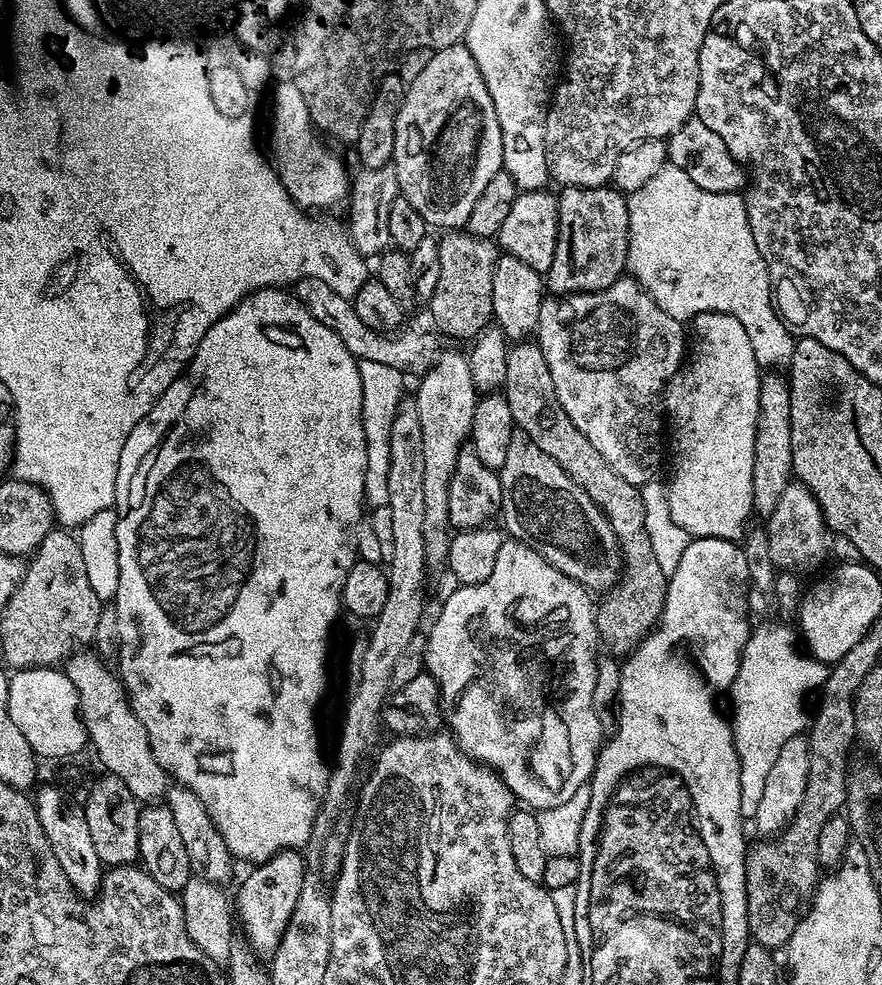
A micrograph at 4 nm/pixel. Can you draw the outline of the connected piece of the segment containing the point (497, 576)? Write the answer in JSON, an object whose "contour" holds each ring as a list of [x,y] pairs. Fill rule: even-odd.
{"contour":[[[508,538],[502,550],[498,550],[498,559],[494,561],[494,570],[486,582],[453,587],[453,592],[444,600],[432,629],[426,632],[426,650],[424,667],[435,678],[440,687],[440,711],[443,723],[453,740],[469,758],[493,769],[512,791],[517,801],[525,800],[532,810],[562,806],[573,796],[574,790],[585,787],[591,781],[596,765],[596,755],[602,747],[602,729],[600,719],[592,703],[594,702],[594,678],[598,659],[598,637],[596,635],[596,613],[593,597],[587,588],[583,588],[574,578],[562,574],[554,566],[545,562],[530,546]]]}

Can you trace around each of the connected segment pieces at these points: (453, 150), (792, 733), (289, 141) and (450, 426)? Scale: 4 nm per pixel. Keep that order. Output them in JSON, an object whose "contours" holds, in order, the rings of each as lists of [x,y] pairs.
{"contours":[[[[461,42],[449,48],[435,49],[430,58],[430,63],[422,70],[422,74],[418,74],[418,78],[414,78],[414,82],[405,87],[404,101],[400,107],[398,122],[394,126],[394,154],[392,155],[392,164],[398,174],[398,186],[400,187],[402,199],[410,202],[410,206],[414,206],[414,210],[425,219],[427,225],[433,229],[448,228],[444,230],[460,230],[467,225],[474,206],[484,197],[486,186],[490,186],[492,179],[502,171],[504,167],[504,135],[500,129],[498,114],[494,110],[494,98],[490,96],[490,90],[486,86],[486,82],[482,76],[482,70],[478,70],[478,62],[470,54],[467,43]]],[[[764,624],[761,628],[753,627],[751,629],[748,641],[744,647],[744,652],[740,656],[740,665],[738,666],[738,674],[734,678],[730,689],[730,697],[732,696],[732,716],[730,712],[730,723],[732,725],[732,737],[734,738],[734,746],[738,756],[738,766],[740,767],[740,815],[745,821],[755,821],[758,814],[758,801],[762,799],[763,792],[766,791],[766,777],[770,774],[770,769],[774,766],[775,760],[778,758],[778,750],[782,750],[782,746],[786,746],[786,742],[790,742],[790,738],[801,735],[809,727],[810,720],[806,715],[804,717],[804,695],[807,692],[815,693],[824,687],[824,679],[828,677],[828,668],[821,660],[814,659],[807,651],[796,649],[796,640],[798,644],[798,636],[795,631],[792,632],[784,624]]],[[[291,78],[278,80],[275,81],[276,89],[275,84],[271,89],[272,129],[268,132],[267,151],[282,186],[290,194],[292,201],[304,210],[332,208],[343,200],[345,203],[350,196],[350,171],[348,172],[347,166],[323,144],[325,141],[318,135],[306,110],[306,98],[302,98],[302,90],[298,90]]],[[[445,351],[432,365],[432,369],[423,375],[420,389],[414,393],[418,406],[418,419],[422,422],[422,455],[426,458],[424,498],[426,501],[426,522],[423,523],[422,538],[426,538],[426,562],[429,569],[443,569],[448,562],[448,551],[453,533],[450,531],[450,482],[454,478],[455,467],[458,466],[458,456],[469,443],[474,422],[474,410],[478,393],[468,365],[467,355],[459,356],[456,352]]]]}

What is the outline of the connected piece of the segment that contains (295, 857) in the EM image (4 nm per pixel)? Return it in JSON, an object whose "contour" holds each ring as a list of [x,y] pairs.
{"contour":[[[296,850],[279,852],[274,854],[269,860],[265,860],[263,864],[255,865],[251,869],[252,873],[245,878],[237,890],[236,896],[234,892],[234,912],[238,917],[238,924],[242,929],[242,935],[252,951],[261,958],[270,958],[278,950],[278,942],[282,942],[282,934],[286,934],[286,926],[290,922],[290,914],[294,914],[294,906],[298,902],[298,894],[302,894],[302,882],[306,865],[300,857],[301,853]]]}

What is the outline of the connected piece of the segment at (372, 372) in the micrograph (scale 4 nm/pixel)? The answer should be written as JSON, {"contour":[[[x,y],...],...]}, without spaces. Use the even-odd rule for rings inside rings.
{"contour":[[[361,360],[358,374],[362,378],[362,426],[366,430],[366,482],[364,499],[373,509],[383,508],[390,498],[390,434],[391,427],[400,409],[400,403],[406,399],[404,392],[405,373],[394,370],[379,362]]]}

